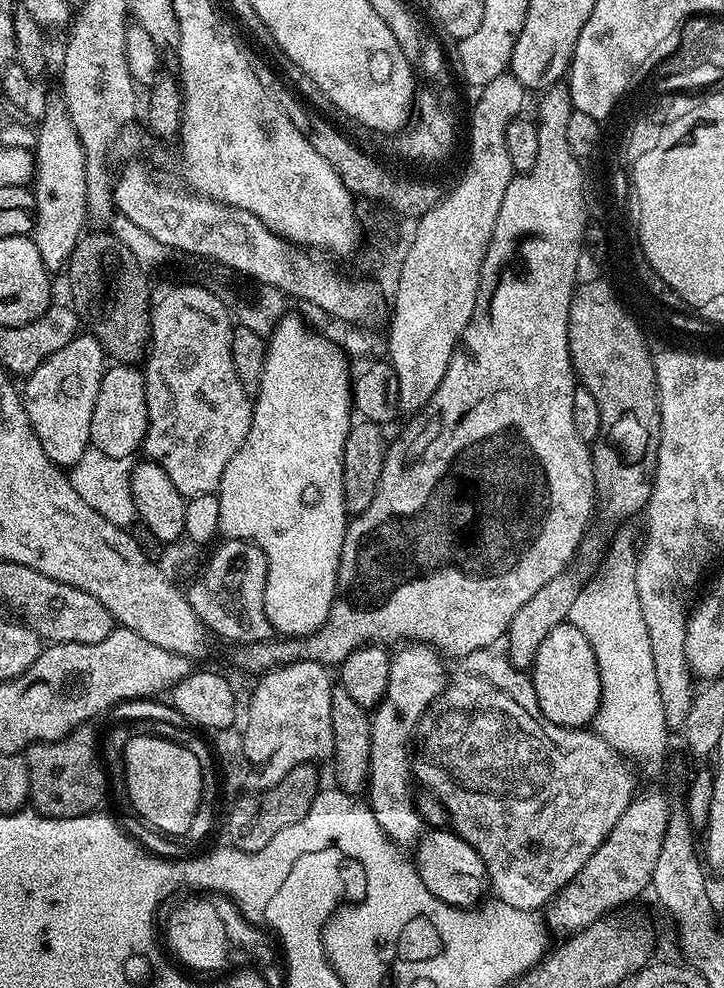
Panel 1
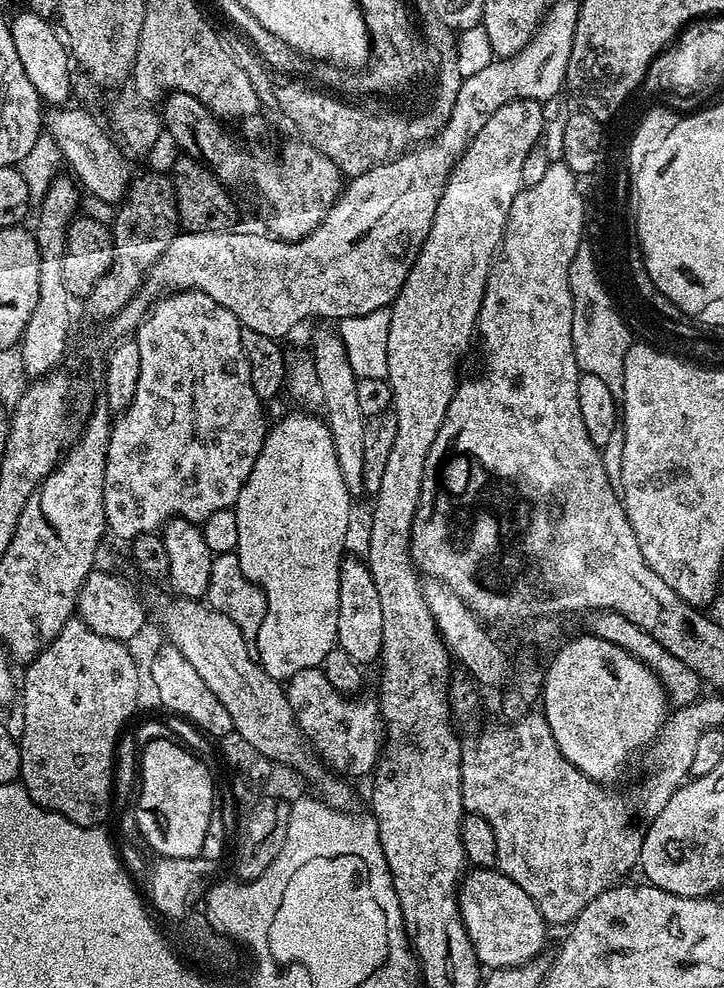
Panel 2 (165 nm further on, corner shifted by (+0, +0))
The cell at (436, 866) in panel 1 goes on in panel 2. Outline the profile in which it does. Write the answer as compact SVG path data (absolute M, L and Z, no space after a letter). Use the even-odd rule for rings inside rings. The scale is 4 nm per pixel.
M472 868L460 881L460 913L466 934L485 969L516 968L528 964L545 951L544 939L550 931L540 908L509 876L496 868Z

